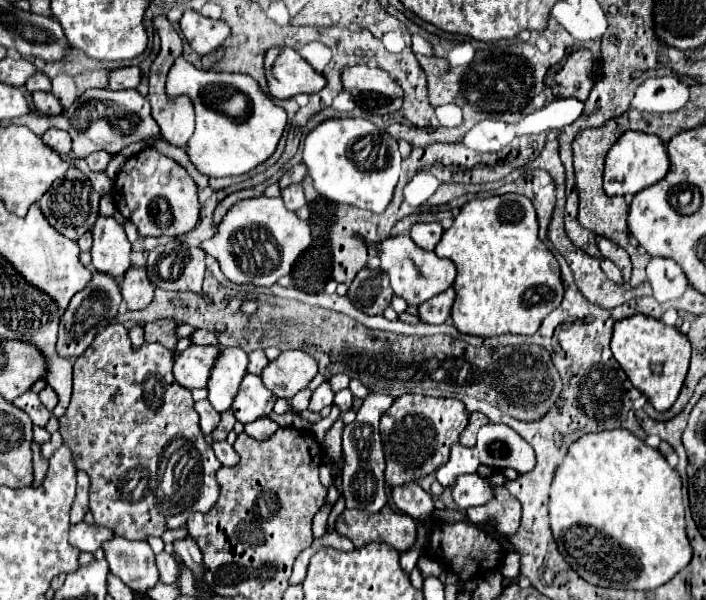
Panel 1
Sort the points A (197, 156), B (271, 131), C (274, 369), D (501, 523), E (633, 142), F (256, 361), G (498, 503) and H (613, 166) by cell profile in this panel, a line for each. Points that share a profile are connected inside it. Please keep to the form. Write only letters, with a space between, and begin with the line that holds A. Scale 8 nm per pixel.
A B
C
D G
E H
F

